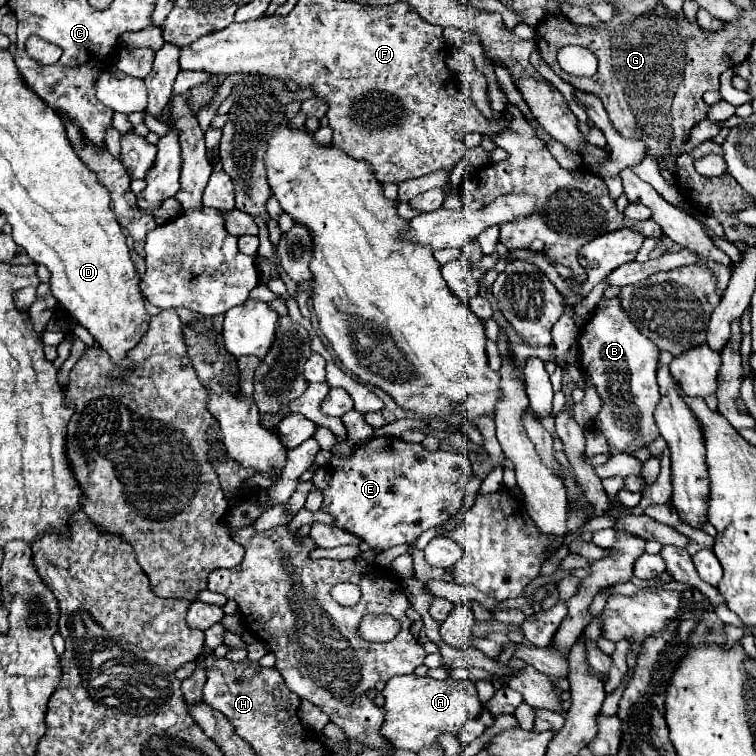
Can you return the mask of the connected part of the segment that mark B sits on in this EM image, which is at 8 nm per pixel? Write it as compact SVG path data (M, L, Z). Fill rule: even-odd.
M600 299L592 317L580 333L582 369L594 381L604 405L594 419L594 427L620 451L630 453L652 443L660 433L654 423L654 409L660 401L656 369L660 351L628 319L620 299Z

